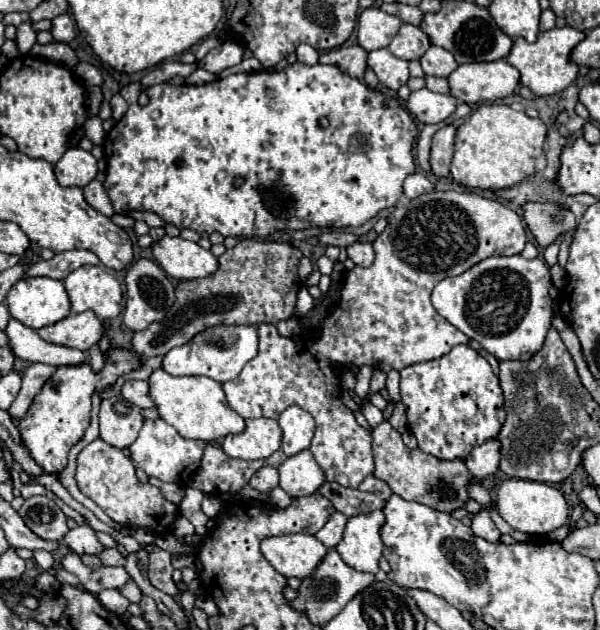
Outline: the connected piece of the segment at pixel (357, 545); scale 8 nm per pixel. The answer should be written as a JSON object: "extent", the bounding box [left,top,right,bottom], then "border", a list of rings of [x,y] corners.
{"extent":[334,510,384,572],"border":[[[382,510],[370,514],[358,514],[348,518],[344,536],[334,548],[342,560],[358,572],[378,572],[378,560],[382,556],[384,544],[380,540],[380,524],[384,522]]]}

